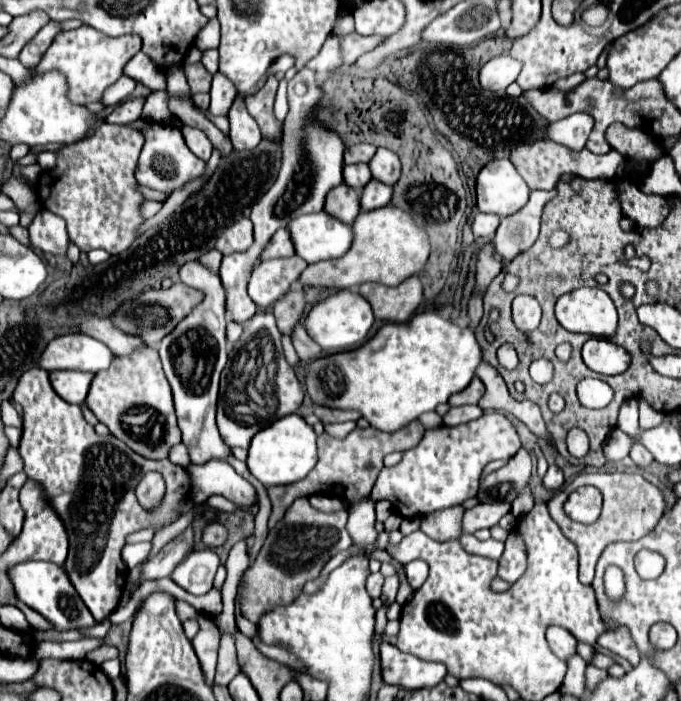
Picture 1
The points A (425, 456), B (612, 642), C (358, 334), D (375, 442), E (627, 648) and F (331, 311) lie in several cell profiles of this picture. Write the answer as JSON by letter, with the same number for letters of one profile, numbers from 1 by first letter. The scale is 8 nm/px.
{"A":1,"B":2,"C":3,"D":4,"E":2,"F":3}

